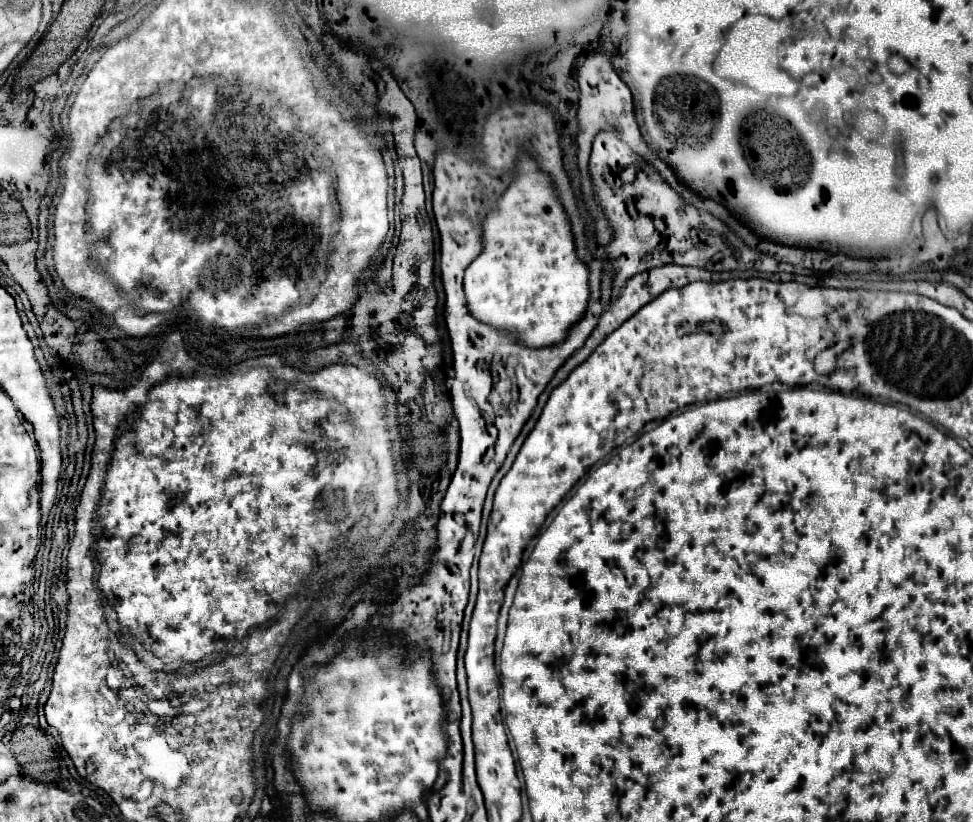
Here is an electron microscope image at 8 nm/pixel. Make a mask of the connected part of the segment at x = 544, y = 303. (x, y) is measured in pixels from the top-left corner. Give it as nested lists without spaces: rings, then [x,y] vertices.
[[[521,158],[517,162],[517,170],[519,172],[507,192],[499,198],[495,210],[491,210],[483,220],[483,252],[465,270],[463,284],[467,306],[477,320],[511,332],[527,346],[553,346],[561,342],[567,336],[567,330],[585,314],[585,306],[589,302],[589,270],[575,256],[569,220],[557,194],[551,194],[553,188],[549,184],[549,176],[541,174],[531,158]]]

